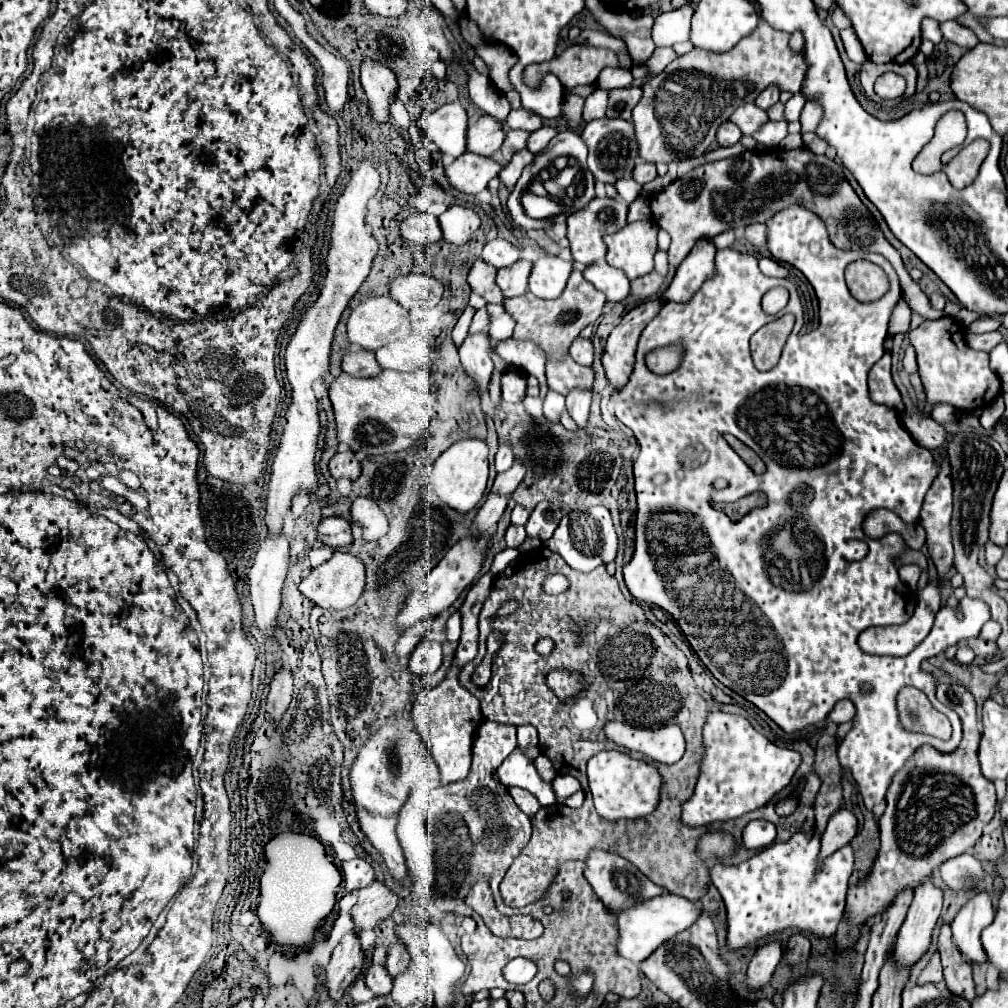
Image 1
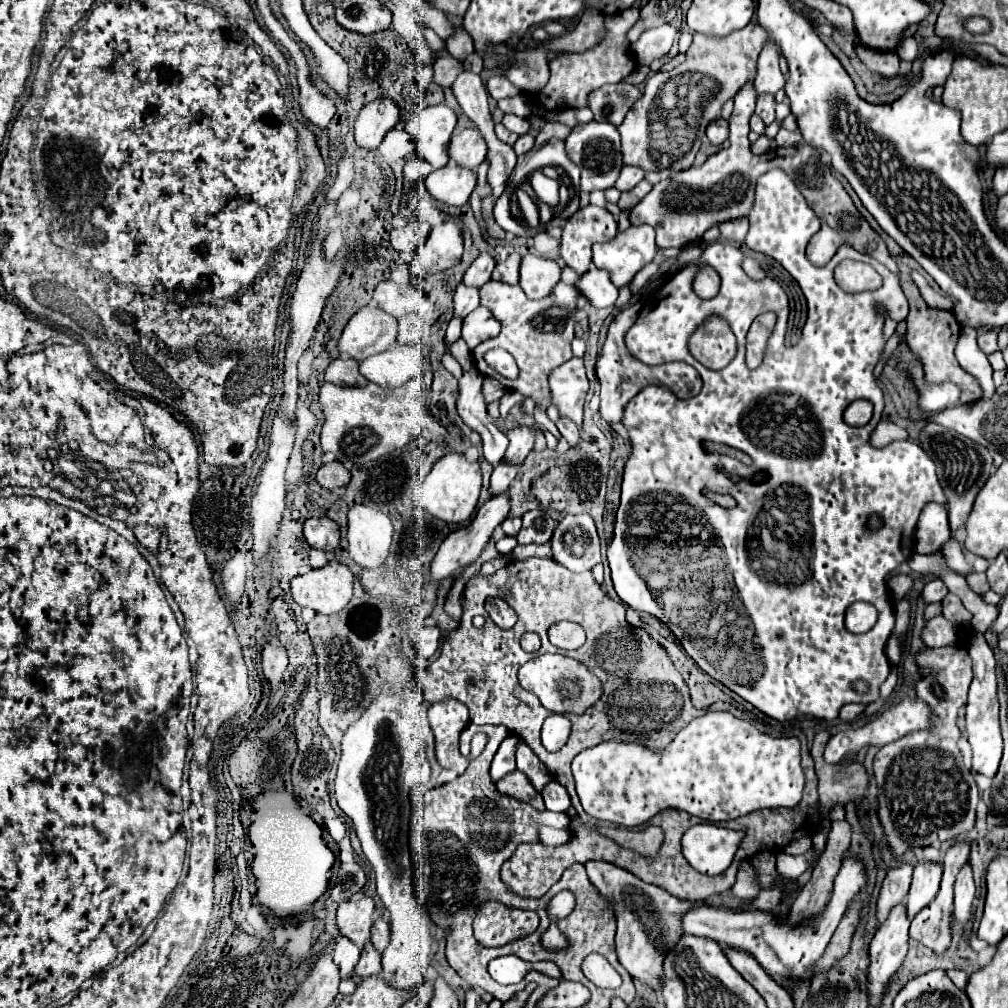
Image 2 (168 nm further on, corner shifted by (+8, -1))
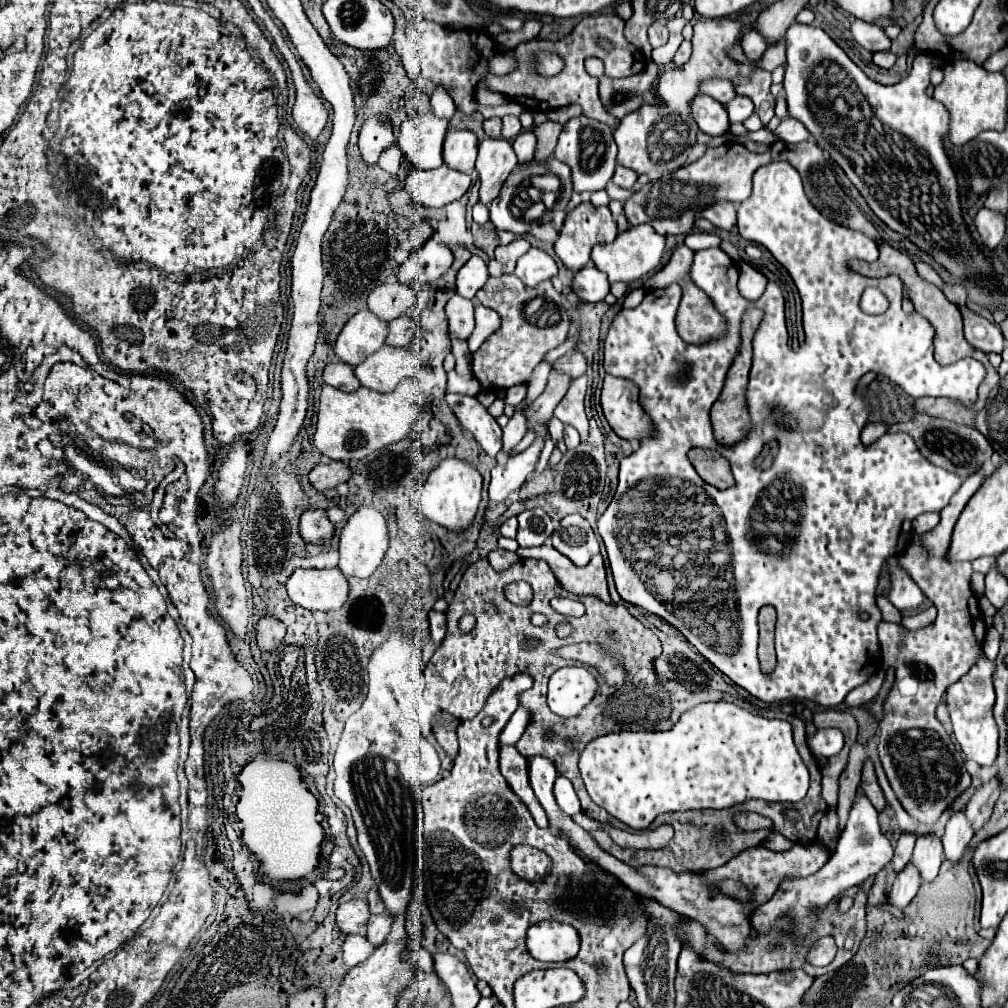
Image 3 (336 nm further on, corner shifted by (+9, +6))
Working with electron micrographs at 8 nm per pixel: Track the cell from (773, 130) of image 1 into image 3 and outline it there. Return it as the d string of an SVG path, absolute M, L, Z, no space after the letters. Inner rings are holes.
M737 96L727 104L727 112L731 124L741 124L753 114L753 102L747 96Z

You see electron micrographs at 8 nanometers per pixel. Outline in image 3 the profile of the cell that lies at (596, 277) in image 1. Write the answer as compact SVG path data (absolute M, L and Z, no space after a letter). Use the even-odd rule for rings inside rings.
M591 262L579 270L573 278L573 292L585 300L585 302L601 302L609 294L611 284L607 280L607 274L601 274Z

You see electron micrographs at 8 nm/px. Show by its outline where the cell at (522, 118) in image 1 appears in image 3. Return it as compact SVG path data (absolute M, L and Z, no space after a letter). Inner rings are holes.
M503 116L503 134L501 134L503 138L513 140L521 130L523 130L523 126L517 116Z

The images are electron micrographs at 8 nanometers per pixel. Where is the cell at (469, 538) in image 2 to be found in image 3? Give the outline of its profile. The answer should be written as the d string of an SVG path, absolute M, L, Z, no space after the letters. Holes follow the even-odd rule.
M541 430L539 438L525 452L507 458L505 464L497 464L491 470L489 506L487 508L505 502L511 492L515 492L515 490L521 488L521 484L527 480L527 476L535 470L535 464L539 460L539 452L543 448L545 436L547 436L547 430Z

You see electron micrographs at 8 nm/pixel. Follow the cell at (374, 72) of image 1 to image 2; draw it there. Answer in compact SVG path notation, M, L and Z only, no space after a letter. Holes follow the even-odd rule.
M376 99L368 103L354 123L354 137L358 147L376 151L386 133L396 127L398 119L400 111L392 99Z

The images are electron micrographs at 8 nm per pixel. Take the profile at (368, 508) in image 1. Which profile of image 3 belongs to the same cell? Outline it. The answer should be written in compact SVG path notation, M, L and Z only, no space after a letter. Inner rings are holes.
M361 506L347 524L341 530L341 542L339 542L339 570L345 576L357 576L357 578L369 578L375 568L383 562L383 556L389 548L389 530L385 516L373 508L373 506Z

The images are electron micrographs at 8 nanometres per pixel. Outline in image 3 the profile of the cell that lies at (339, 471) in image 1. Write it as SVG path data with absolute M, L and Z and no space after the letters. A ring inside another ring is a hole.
M331 460L329 464L317 464L309 472L309 482L317 490L327 490L327 488L337 488L341 482L347 482L351 478L351 468L343 462Z

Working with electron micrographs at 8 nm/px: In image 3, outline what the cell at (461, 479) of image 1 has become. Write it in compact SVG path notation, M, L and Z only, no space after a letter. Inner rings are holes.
M459 458L441 460L441 464L435 470L431 470L431 474L427 476L427 482L421 490L423 516L449 530L467 528L473 522L473 518L477 514L477 506L481 502L481 484L483 484L481 474L469 462L459 460Z

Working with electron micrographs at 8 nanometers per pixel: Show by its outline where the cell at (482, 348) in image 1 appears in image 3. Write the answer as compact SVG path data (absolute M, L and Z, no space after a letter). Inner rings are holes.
M447 394L447 404L459 418L461 426L475 436L481 448L489 456L497 456L501 450L501 428L497 420L481 406L481 402L467 394Z

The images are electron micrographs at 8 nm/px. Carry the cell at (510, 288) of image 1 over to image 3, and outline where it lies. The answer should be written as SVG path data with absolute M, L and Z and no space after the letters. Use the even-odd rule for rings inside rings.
M517 238L517 240L513 240L513 242L507 244L507 246L495 248L495 260L505 266L505 272L507 272L507 274L511 274L511 272L515 270L517 258L519 258L521 254L525 254L529 248L531 248L531 244L529 244L527 240Z

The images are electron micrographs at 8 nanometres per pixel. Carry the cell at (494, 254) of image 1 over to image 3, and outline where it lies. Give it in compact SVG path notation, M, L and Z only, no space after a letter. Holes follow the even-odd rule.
M471 256L469 262L457 274L457 292L461 296L473 298L475 292L487 282L487 278L489 278L489 272L487 272L485 260L479 256Z

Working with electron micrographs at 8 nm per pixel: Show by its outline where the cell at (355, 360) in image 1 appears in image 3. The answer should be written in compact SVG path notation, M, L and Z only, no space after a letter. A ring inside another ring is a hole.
M345 362L327 364L323 370L323 380L325 380L325 384L331 384L331 386L345 390L345 392L355 392L361 386L353 368L347 366Z

